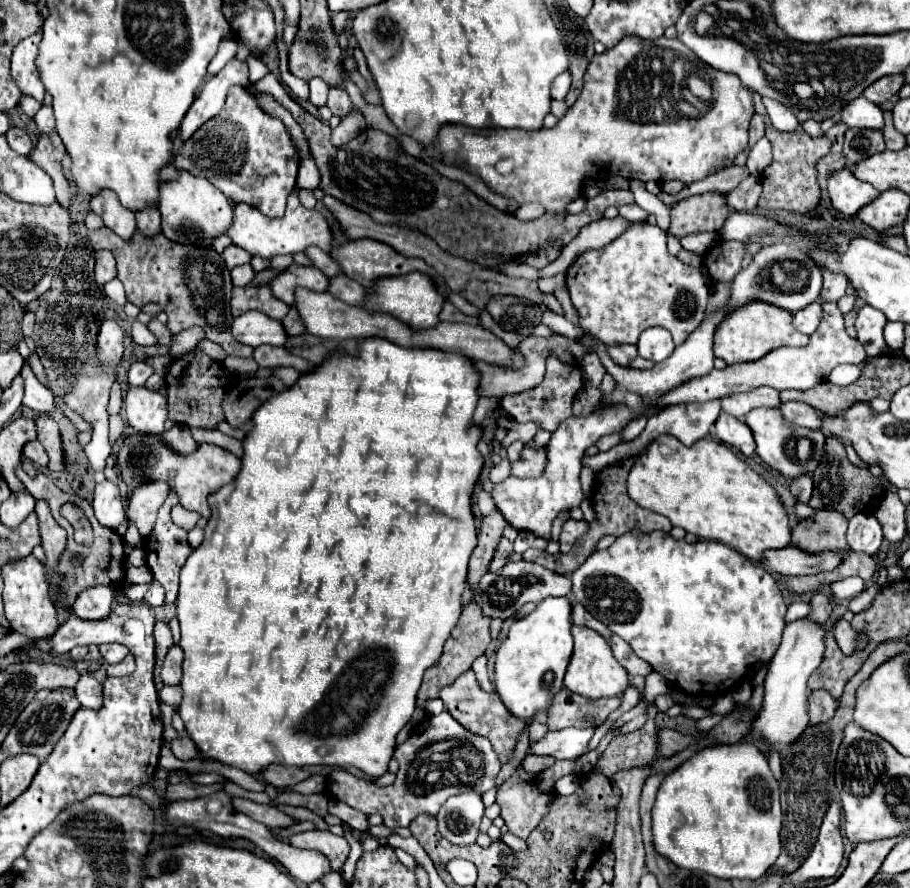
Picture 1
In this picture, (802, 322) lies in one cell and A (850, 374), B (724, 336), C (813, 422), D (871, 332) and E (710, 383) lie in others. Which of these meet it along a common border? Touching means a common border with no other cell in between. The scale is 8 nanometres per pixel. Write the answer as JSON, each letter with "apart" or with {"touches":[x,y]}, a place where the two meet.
{"A":"apart","B":{"touches":[798,329]},"C":"apart","D":"apart","E":{"touches":[820,320]}}

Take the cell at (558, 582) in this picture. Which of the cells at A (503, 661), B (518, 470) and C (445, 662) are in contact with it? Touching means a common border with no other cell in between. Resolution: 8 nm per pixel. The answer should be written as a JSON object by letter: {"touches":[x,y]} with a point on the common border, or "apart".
{"A":{"touches":[554,596]},"B":"apart","C":{"touches":[481,610]}}

